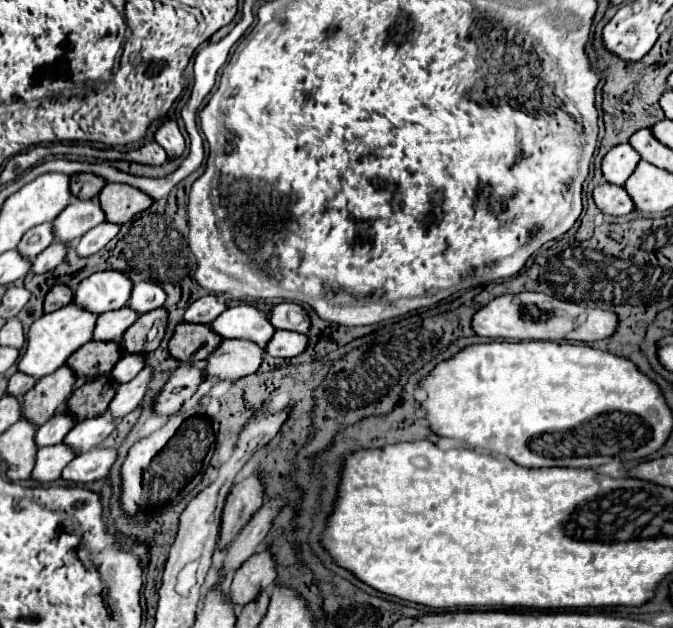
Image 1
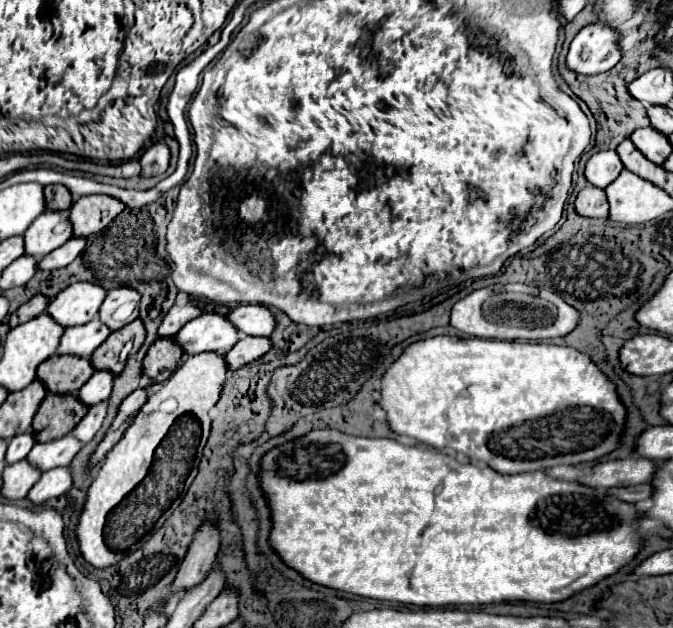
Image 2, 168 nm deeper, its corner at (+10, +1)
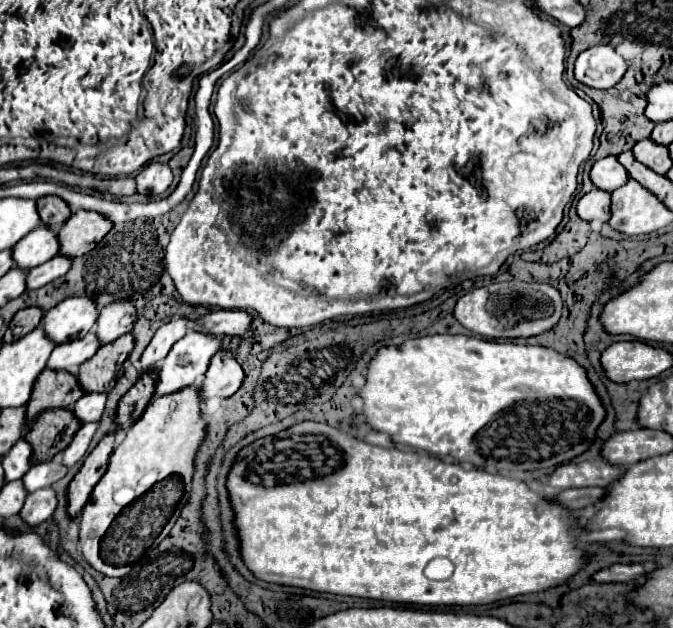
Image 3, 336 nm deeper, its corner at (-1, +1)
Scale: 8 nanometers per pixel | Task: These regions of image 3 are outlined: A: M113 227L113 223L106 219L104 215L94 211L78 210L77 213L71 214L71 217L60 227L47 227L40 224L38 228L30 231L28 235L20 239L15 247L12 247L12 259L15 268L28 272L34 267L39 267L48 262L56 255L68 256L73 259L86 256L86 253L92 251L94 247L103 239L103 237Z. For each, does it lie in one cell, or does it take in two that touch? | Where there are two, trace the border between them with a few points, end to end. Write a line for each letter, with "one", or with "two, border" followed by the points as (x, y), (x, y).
A: two, border (60, 227), (56, 233), (59, 245), (58, 253)

